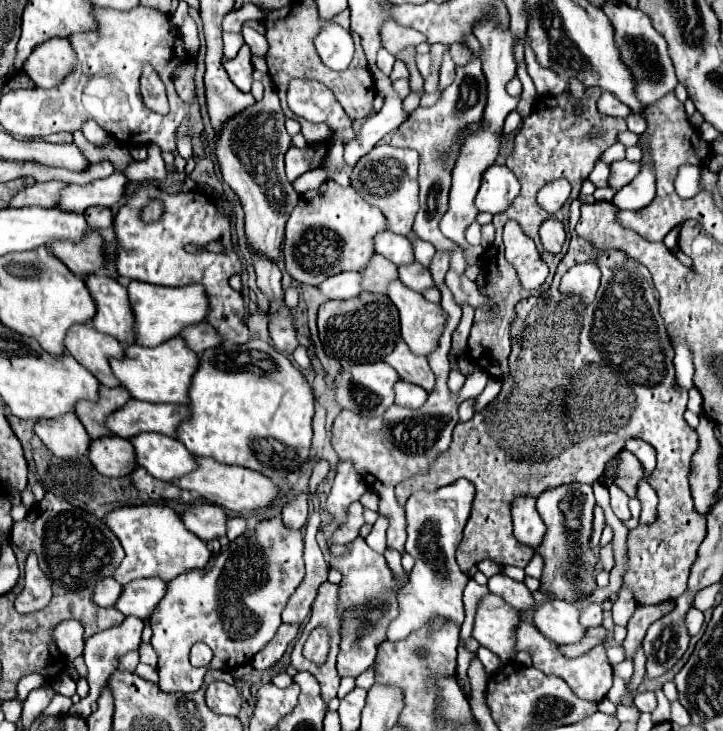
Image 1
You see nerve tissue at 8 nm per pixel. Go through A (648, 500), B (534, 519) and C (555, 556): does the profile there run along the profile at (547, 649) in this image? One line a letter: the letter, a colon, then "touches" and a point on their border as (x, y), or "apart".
A: apart
B: apart
C: apart

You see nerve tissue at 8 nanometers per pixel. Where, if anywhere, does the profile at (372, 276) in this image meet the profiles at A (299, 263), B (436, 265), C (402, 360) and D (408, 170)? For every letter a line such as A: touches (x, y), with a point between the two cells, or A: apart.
A: touches (367, 262)
B: apart
C: apart
D: apart

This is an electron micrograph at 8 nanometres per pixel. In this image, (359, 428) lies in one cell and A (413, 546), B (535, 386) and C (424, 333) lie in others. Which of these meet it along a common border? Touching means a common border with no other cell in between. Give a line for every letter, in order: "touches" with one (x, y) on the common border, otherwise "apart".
A: touches (405, 528)
B: touches (424, 469)
C: touches (442, 331)

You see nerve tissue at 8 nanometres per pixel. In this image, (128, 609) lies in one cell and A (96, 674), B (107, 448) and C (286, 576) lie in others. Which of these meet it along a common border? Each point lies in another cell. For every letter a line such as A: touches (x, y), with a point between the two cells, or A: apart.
A: touches (134, 615)
B: apart
C: touches (159, 600)

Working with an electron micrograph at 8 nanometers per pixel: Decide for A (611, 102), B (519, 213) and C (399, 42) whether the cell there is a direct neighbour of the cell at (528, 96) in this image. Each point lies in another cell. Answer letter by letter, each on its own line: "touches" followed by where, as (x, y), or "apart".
A: apart
B: touches (532, 109)
C: apart

